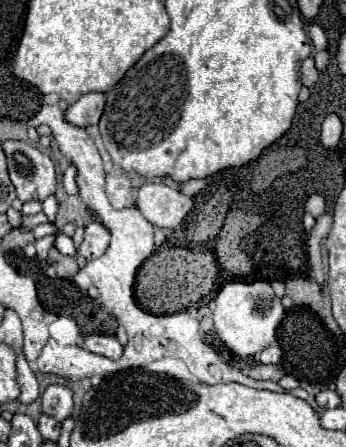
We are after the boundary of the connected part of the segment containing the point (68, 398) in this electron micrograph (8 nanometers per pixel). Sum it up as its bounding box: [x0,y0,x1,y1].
[42,385,72,423]

